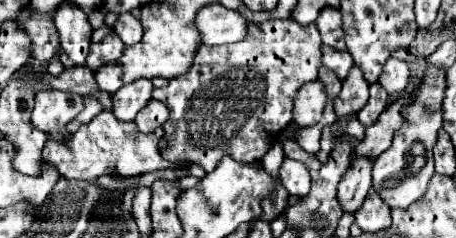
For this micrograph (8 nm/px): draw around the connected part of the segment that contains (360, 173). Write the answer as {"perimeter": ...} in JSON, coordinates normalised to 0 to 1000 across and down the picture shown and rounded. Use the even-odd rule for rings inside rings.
{"perimeter":[[[774,660],[770,702],[752,735],[743,769],[743,861],[752,895],[779,903],[787,870],[796,861],[796,836],[814,786],[809,761],[809,718],[814,718],[814,676],[800,660]]]}

